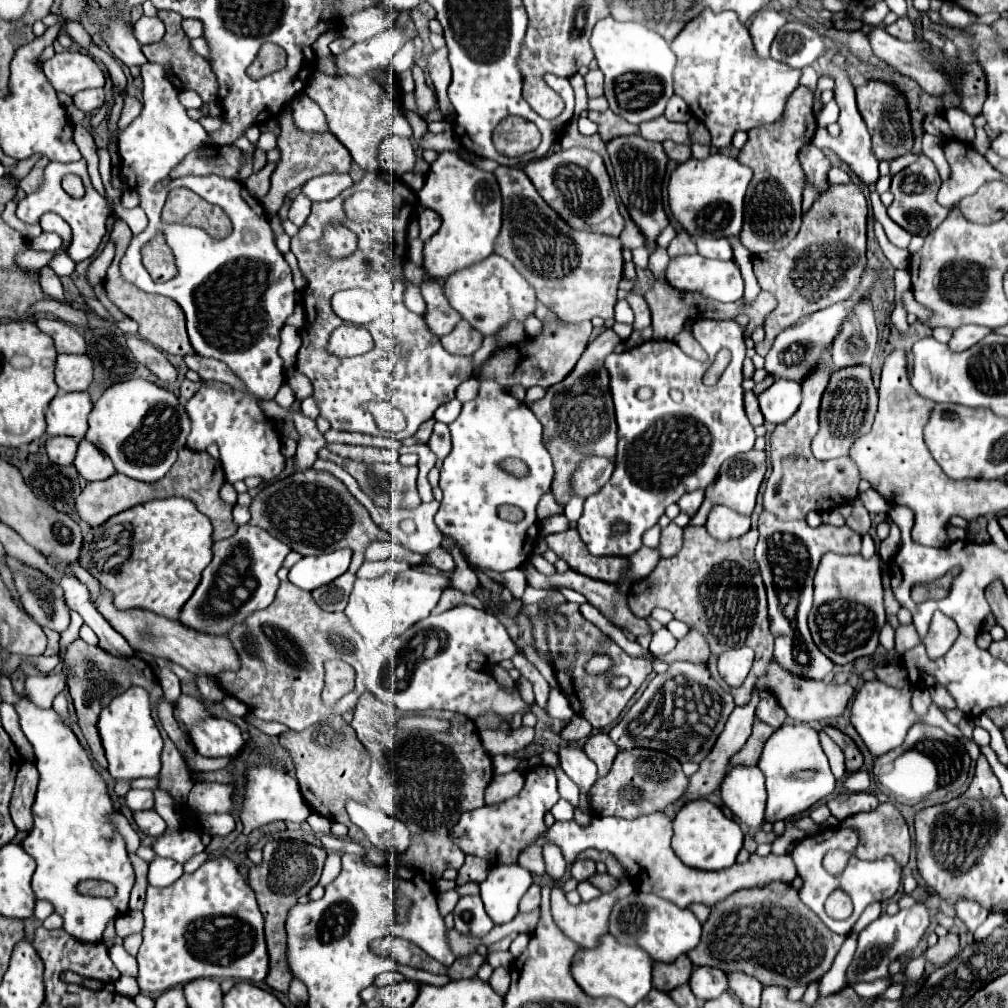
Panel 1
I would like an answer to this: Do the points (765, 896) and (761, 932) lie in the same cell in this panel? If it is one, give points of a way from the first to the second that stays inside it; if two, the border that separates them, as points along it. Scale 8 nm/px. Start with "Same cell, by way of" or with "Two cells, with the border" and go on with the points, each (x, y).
Same cell, by way of (761, 915)

